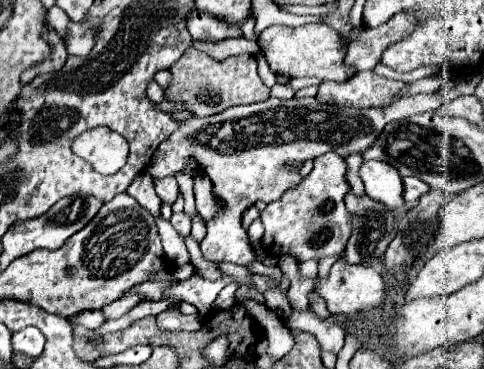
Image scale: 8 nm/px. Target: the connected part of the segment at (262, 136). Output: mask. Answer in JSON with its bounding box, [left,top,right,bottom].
[146,92,446,266]

